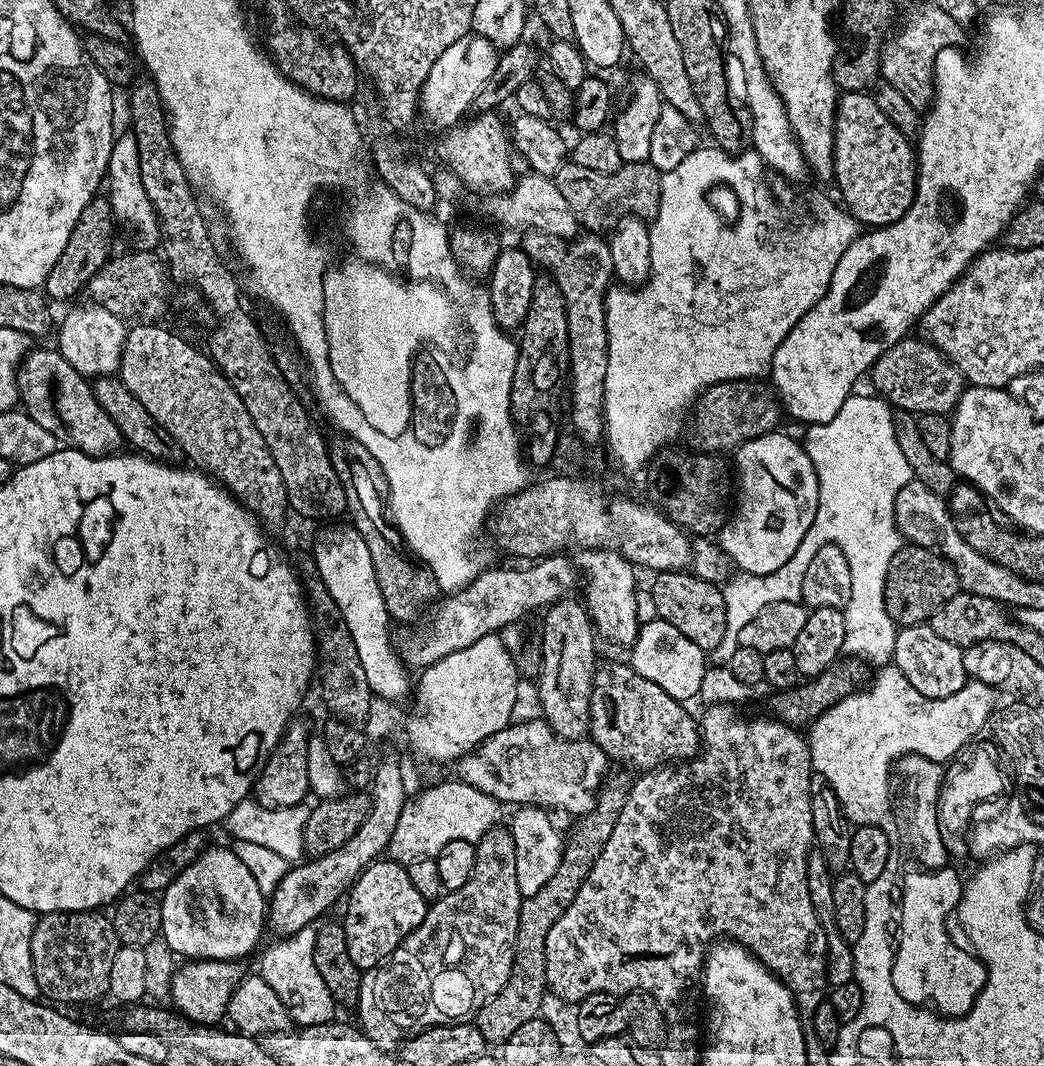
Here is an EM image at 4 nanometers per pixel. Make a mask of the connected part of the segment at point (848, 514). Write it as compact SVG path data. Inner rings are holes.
M871 395L849 396L830 422L813 424L805 431L808 433L802 436L802 443L818 474L818 514L814 514L814 522L810 530L806 530L806 538L798 542L798 550L794 550L790 562L778 566L778 570L770 574L733 575L723 585L726 630L740 631L772 600L799 601L802 577L814 554L818 554L822 546L839 544L846 549L850 562L850 602L843 609L846 618L843 655L862 660L869 666L884 666L892 660L898 626L886 610L884 587L890 558L902 547L893 500L898 498L898 490L914 477L895 438L893 409L887 400Z

